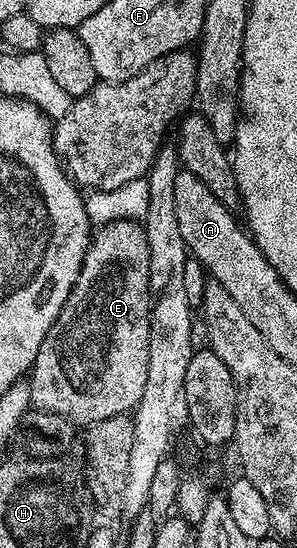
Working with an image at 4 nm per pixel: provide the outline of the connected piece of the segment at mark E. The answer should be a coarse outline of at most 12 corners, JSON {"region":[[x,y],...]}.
{"region":[[138,220],[96,228],[31,367],[79,427],[130,414],[149,375]]}

